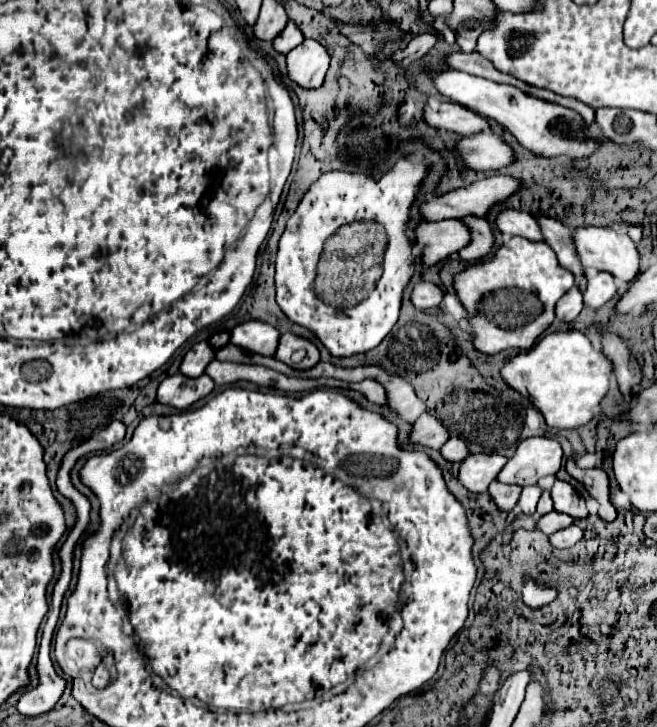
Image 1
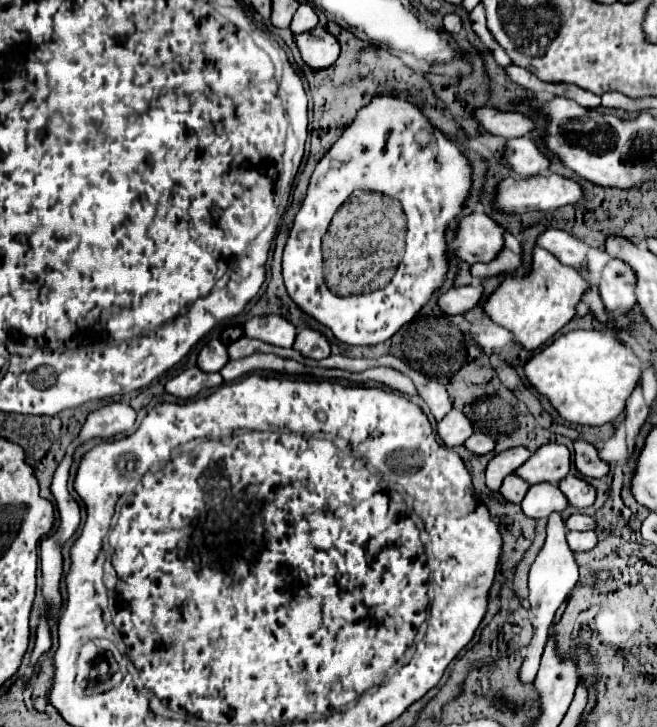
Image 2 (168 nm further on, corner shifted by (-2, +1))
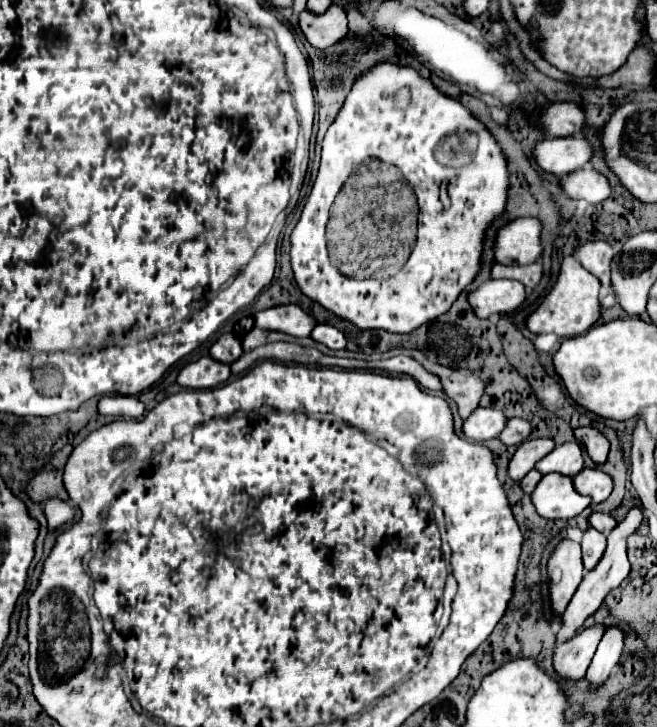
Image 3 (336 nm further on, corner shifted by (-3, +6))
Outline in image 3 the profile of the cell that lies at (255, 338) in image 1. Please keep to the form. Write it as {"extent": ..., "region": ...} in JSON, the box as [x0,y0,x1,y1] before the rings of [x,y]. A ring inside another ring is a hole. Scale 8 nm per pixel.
{"extent":[256,305,318,337],"region":[[[278,305],[256,313],[256,327],[284,331],[292,337],[308,337],[318,321],[300,305]]]}

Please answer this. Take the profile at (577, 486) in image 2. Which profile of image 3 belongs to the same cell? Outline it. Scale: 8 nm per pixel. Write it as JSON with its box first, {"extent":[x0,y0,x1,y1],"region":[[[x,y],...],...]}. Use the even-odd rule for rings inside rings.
{"extent":[574,469,614,503],"region":[[[600,469],[580,471],[580,475],[574,477],[574,483],[576,483],[576,491],[580,491],[580,495],[592,497],[594,503],[602,503],[612,493],[614,487],[612,477]]]}

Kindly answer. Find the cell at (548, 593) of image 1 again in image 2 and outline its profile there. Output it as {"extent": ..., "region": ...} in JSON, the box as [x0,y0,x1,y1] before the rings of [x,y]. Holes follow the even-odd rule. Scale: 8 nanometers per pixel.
{"extent":[519,512,579,684],"region":[[[551,512],[549,518],[547,518],[547,540],[545,540],[545,546],[539,552],[539,556],[535,558],[535,562],[533,562],[533,566],[529,570],[529,604],[531,604],[531,612],[535,614],[535,620],[533,620],[535,634],[533,634],[531,644],[527,646],[527,654],[525,654],[521,670],[519,670],[519,680],[523,684],[533,684],[537,668],[539,668],[539,660],[541,660],[541,654],[543,654],[543,648],[545,648],[545,642],[547,642],[549,624],[553,622],[555,612],[567,600],[569,592],[573,590],[573,586],[577,584],[577,578],[579,578],[579,570],[577,570],[577,564],[573,560],[573,552],[567,546],[565,534],[567,534],[567,530],[563,526],[561,514],[559,512]]]}

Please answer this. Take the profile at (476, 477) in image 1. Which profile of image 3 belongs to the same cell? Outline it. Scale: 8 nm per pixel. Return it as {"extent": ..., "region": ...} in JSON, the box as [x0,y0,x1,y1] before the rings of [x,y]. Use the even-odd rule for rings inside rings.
{"extent":[508,439,556,479],"region":[[[528,439],[526,443],[518,445],[518,451],[514,453],[510,465],[508,465],[508,473],[512,479],[524,479],[524,475],[528,471],[534,469],[534,465],[546,457],[552,449],[556,447],[556,443],[552,439]]]}

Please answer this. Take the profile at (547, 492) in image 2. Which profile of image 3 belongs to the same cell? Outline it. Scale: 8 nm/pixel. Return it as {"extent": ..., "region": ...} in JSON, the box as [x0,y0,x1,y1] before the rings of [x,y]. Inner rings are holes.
{"extent":[532,473,590,519],"region":[[[548,473],[538,483],[536,491],[532,493],[532,503],[538,515],[546,519],[572,519],[580,515],[590,503],[590,497],[580,495],[574,489],[572,477],[560,473]]]}

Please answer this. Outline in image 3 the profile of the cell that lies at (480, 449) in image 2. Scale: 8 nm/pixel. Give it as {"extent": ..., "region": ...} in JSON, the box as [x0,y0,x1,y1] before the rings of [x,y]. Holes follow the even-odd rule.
{"extent":[500,419,532,445],"region":[[[508,419],[508,427],[502,431],[500,439],[506,445],[520,445],[532,433],[532,425],[526,419]]]}

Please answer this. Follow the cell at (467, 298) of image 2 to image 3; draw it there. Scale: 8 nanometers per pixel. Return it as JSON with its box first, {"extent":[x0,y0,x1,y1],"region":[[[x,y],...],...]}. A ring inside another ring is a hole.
{"extent":[468,281,526,319],"region":[[[488,281],[486,285],[474,289],[468,295],[468,301],[474,313],[480,319],[488,319],[492,315],[508,315],[526,303],[526,287],[516,281]]]}

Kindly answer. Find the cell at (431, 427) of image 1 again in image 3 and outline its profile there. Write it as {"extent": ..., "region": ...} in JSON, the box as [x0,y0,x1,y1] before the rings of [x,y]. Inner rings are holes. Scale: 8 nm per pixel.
{"extent":[464,409,506,443],"region":[[[478,409],[464,421],[464,435],[470,441],[484,443],[498,437],[506,427],[506,415],[500,409]]]}

